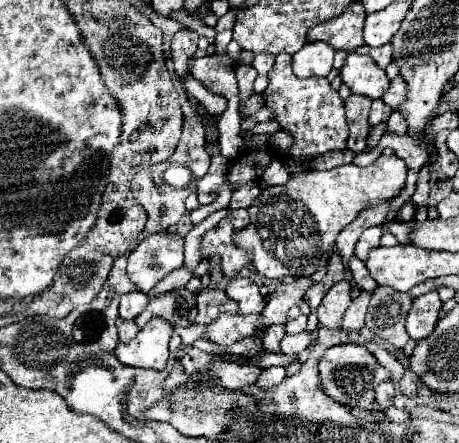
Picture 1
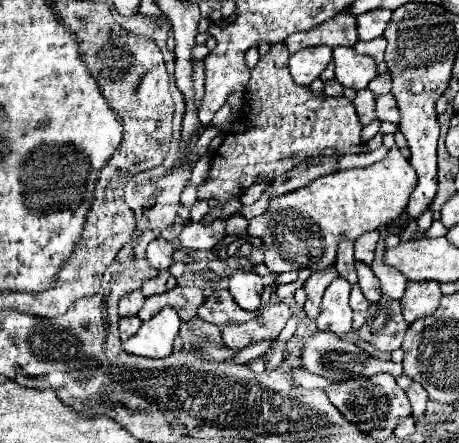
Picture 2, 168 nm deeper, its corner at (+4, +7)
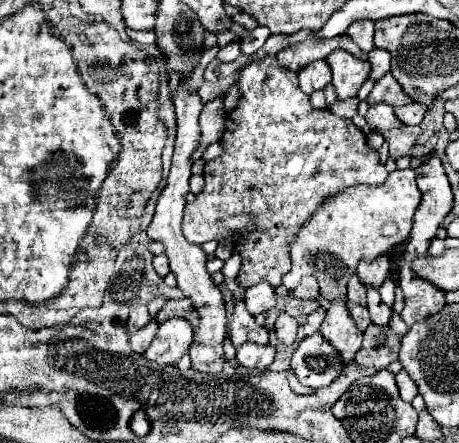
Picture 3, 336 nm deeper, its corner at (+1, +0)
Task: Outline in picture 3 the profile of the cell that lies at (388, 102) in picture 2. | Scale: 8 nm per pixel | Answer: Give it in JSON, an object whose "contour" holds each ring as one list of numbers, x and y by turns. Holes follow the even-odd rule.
{"contour":[[409,103,409,105,395,107,395,113,405,125,419,125,427,115,427,107,421,107,421,103]]}

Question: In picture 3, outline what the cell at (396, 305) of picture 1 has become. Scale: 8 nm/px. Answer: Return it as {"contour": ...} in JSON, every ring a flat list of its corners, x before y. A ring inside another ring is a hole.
{"contour":[[371,323,363,333,363,345,355,361,359,367,375,367,379,371,397,359,399,347,401,339,391,327,375,327]]}

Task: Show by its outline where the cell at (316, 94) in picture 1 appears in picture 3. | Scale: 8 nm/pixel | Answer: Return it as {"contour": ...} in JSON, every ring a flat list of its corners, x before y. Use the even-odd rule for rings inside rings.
{"contour":[[271,55,271,57,265,57,261,61,253,61,249,65,245,65,241,71,239,71,239,77,237,77,237,85,239,85,239,93,241,93,241,99,239,99,239,105,227,113,227,119,225,119,225,131,221,135,221,145,223,145,223,153,213,159,213,161,207,161,205,163,205,171,203,171,203,177,205,177,205,187,203,191,195,197,193,203,187,203,185,207,185,217,183,217,183,235,187,241,191,243,197,243,197,245,203,245,207,241,223,241,227,237,233,237,235,239,235,251,241,255,241,269,239,269,239,275,237,275,237,283,241,287,253,287,255,283,259,281,267,281,271,287,279,287,281,285,281,277,285,273,289,273,291,269,291,259,289,259,289,243,293,243,293,239,297,237,297,231,313,217,313,213,317,211,317,207,321,207,321,203,325,203,325,199,329,199,329,195,337,195,353,185,381,185,385,183,387,179,387,169,379,163,379,155,375,149,371,149,367,143,365,143,365,135,353,125,351,119,343,119,343,117,337,117,333,115,329,109,313,109,309,105,309,97,299,89,299,83,297,83,297,75,293,71,287,71,283,67,277,65,277,59]]}

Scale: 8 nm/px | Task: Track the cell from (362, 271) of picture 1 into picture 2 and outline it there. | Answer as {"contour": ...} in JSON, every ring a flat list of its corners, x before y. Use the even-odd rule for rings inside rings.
{"contour":[[356,262,354,266,358,272,358,284,362,288,362,294,366,296,368,302,378,302,382,298,382,292,380,292,380,282,374,276,372,268,368,264,362,264,362,262]]}

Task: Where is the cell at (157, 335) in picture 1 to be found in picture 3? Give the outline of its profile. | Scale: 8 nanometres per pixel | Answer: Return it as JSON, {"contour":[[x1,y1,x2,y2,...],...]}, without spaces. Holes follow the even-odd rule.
{"contour":[[171,317,159,325,159,333,145,351,145,359,159,365,177,365,193,343,193,327,187,319]]}

